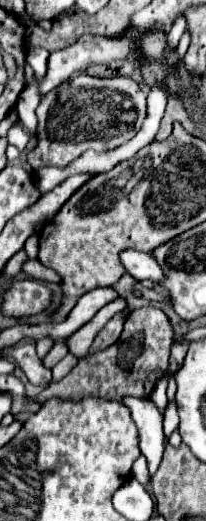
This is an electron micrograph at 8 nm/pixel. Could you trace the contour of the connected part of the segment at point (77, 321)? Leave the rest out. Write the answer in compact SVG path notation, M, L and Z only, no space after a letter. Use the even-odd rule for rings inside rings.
M104 287L104 289L94 289L88 291L86 295L82 295L76 303L76 307L70 311L70 315L64 319L64 323L56 323L50 327L42 327L42 325L26 325L22 327L22 337L26 339L42 339L42 337L50 337L50 339L64 339L70 337L72 333L76 333L84 323L88 323L106 303L114 301L118 295L114 289Z

